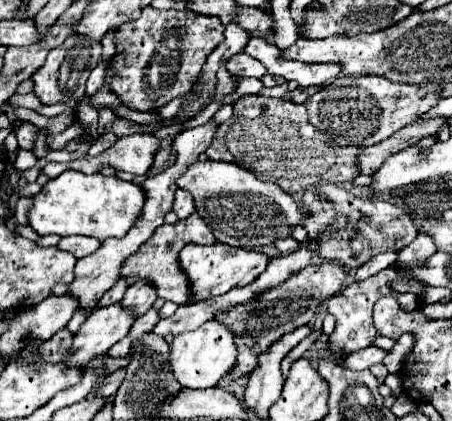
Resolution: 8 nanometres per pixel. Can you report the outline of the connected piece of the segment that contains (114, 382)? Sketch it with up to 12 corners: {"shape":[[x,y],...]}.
{"shape":[[112,373],[96,389],[96,397],[112,397],[124,381],[124,373]]}

